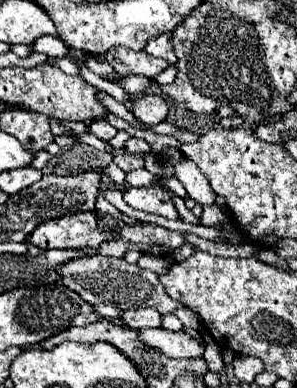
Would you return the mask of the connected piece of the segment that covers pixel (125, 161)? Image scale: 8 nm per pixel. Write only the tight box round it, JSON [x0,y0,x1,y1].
[113,153,145,173]

